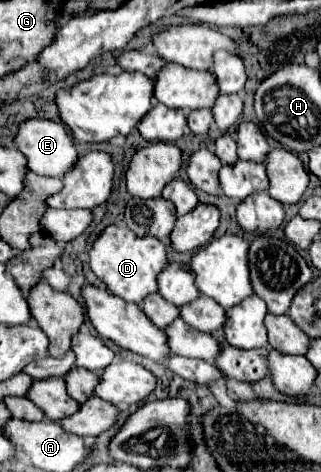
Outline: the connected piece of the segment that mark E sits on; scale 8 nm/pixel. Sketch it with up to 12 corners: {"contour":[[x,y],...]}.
{"contour":[[26,120],[16,146],[28,168],[62,178],[80,158],[66,126]]}

